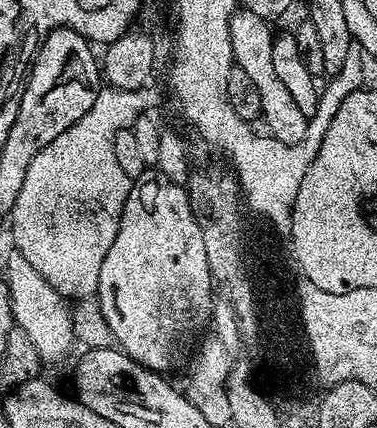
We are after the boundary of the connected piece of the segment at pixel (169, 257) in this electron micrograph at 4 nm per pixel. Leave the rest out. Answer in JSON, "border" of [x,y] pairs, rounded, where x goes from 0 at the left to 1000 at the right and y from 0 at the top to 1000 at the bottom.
{"border":[[[390,393],[366,416],[350,418],[337,477],[321,479],[316,542],[300,549],[294,579],[279,584],[273,626],[257,640],[263,673],[252,692],[273,720],[273,738],[284,738],[302,801],[401,864],[448,869],[493,797],[488,785],[469,780],[422,780],[422,682],[570,682],[552,626],[560,584],[549,572],[546,540],[544,547],[533,540],[520,505],[493,437],[477,423],[448,416],[414,393]]]}

